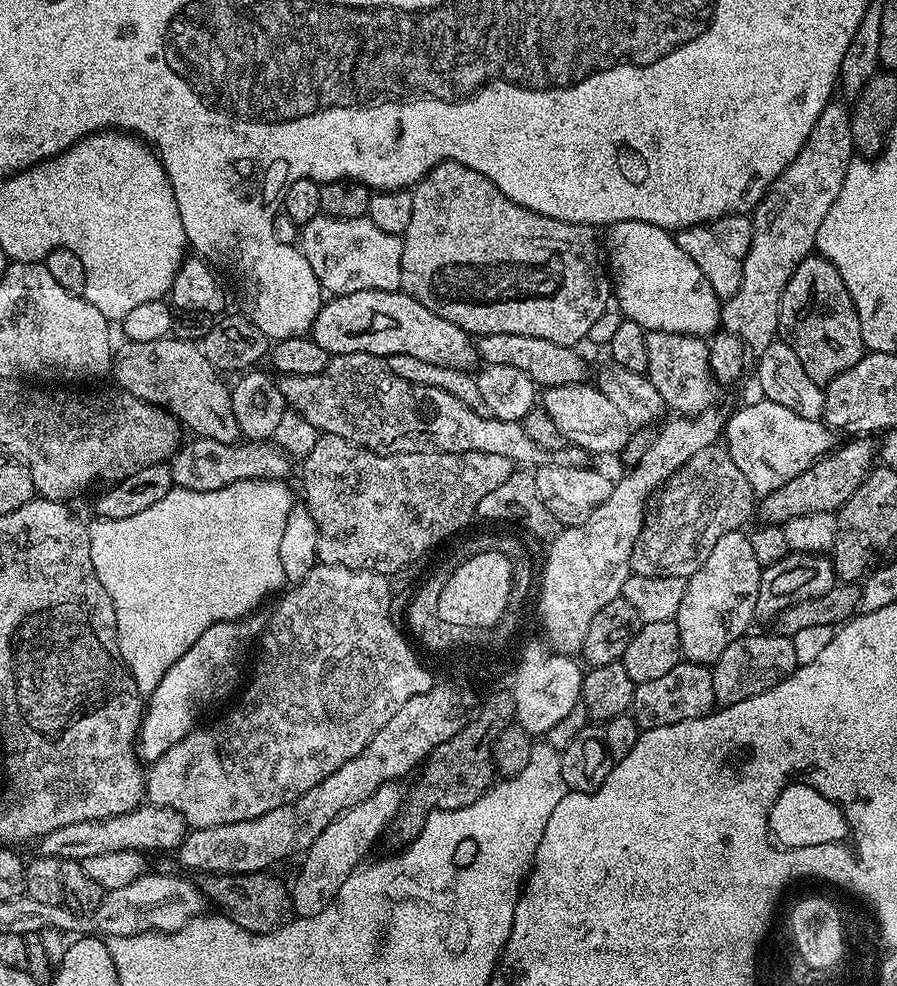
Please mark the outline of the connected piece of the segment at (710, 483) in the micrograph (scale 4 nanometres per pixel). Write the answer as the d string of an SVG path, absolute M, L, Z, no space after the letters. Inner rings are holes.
M719 443L706 446L706 450L698 450L686 466L682 466L669 480L665 480L658 495L655 497L654 505L656 509L651 509L646 523L638 534L634 542L634 550L630 554L630 566L632 572L637 576L682 576L690 577L706 562L714 542L722 538L722 534L730 534L743 529L744 523L748 520L748 515L754 512L754 493L750 482L734 466L730 458L727 447Z

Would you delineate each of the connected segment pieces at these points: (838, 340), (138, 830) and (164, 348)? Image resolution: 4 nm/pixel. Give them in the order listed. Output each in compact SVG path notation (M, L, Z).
M819 254L807 256L790 274L790 282L782 290L778 310L779 335L798 354L798 362L814 382L826 386L838 374L850 370L866 354L858 314L842 274Z
M144 802L134 811L120 814L109 820L91 820L90 822L76 822L74 826L62 826L62 830L54 830L39 840L38 852L42 856L54 856L60 860L79 860L81 862L86 858L94 858L94 854L121 852L131 848L139 853L146 851L144 848L150 852L168 852L171 848L172 851L179 849L180 844L188 837L189 831L190 826L178 810L174 810L170 806L158 806Z
M173 334L154 338L154 342L134 342L129 340L115 349L112 358L111 379L117 389L134 394L134 398L145 400L148 404L172 413L185 429L192 431L193 437L227 444L241 443L242 437L238 430L238 418L234 418L234 406L229 385L224 385L225 377L217 372L210 362L206 362L204 349L195 340L180 340Z

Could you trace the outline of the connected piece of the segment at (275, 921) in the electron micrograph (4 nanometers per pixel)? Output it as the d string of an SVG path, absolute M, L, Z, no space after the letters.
M271 871L253 872L247 876L230 874L204 874L199 877L198 887L204 893L207 903L217 913L227 916L251 932L273 932L281 928L292 912L292 897L287 883L283 884Z

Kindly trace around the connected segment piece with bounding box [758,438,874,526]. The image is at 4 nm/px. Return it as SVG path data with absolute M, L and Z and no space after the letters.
M852 438L849 444L833 447L827 456L815 460L811 466L798 478L786 482L778 490L774 490L769 496L763 497L758 504L758 516L766 524L778 524L783 526L790 518L809 516L815 512L835 513L846 503L862 486L862 482L868 477L868 473L874 467L874 444L868 438Z

